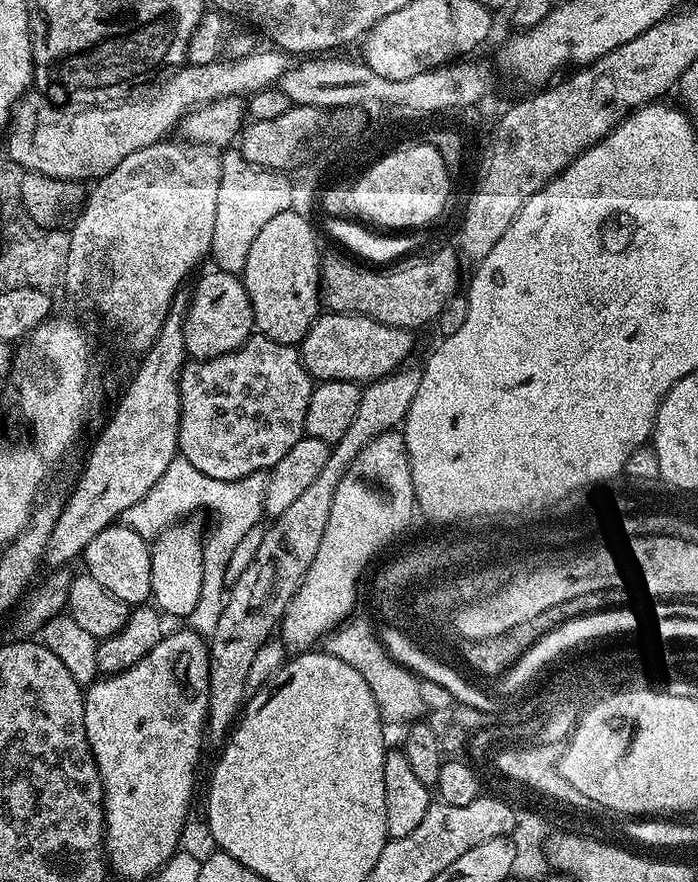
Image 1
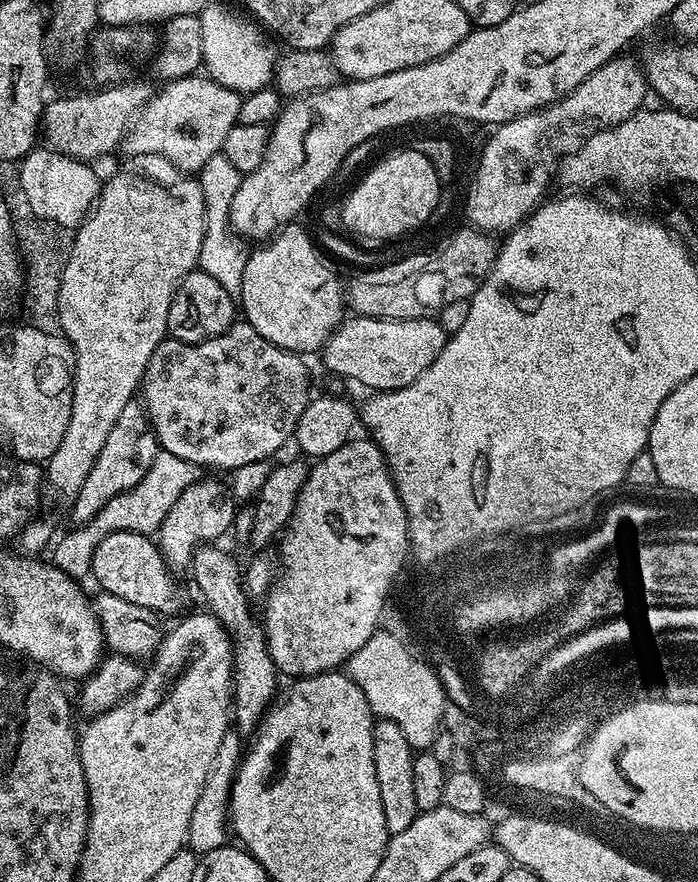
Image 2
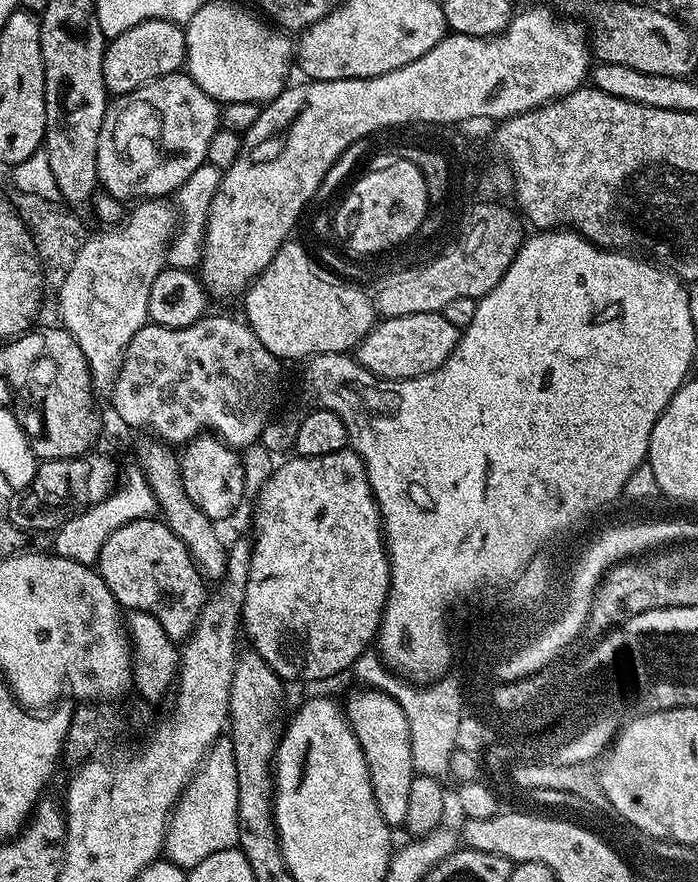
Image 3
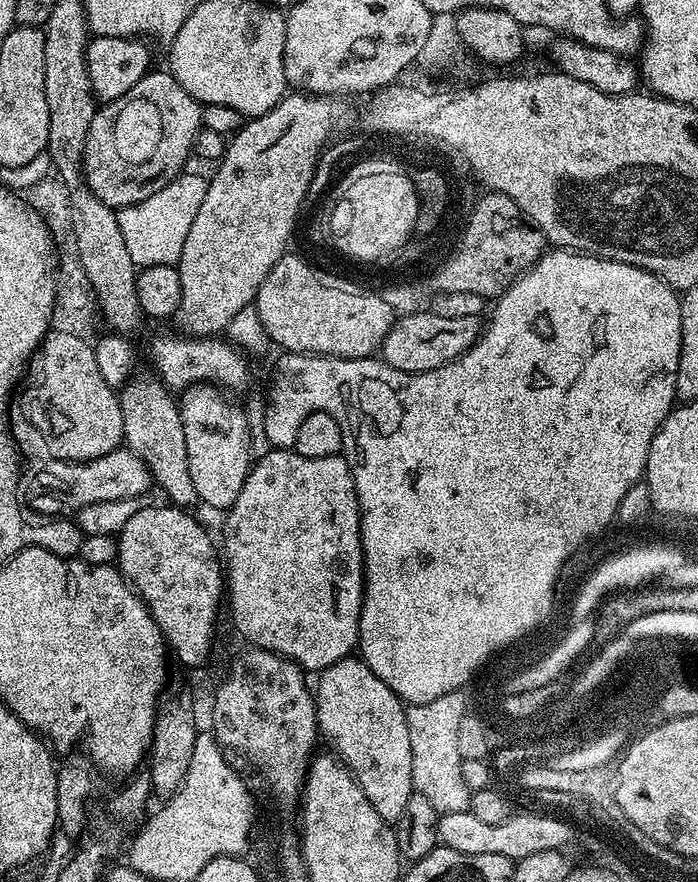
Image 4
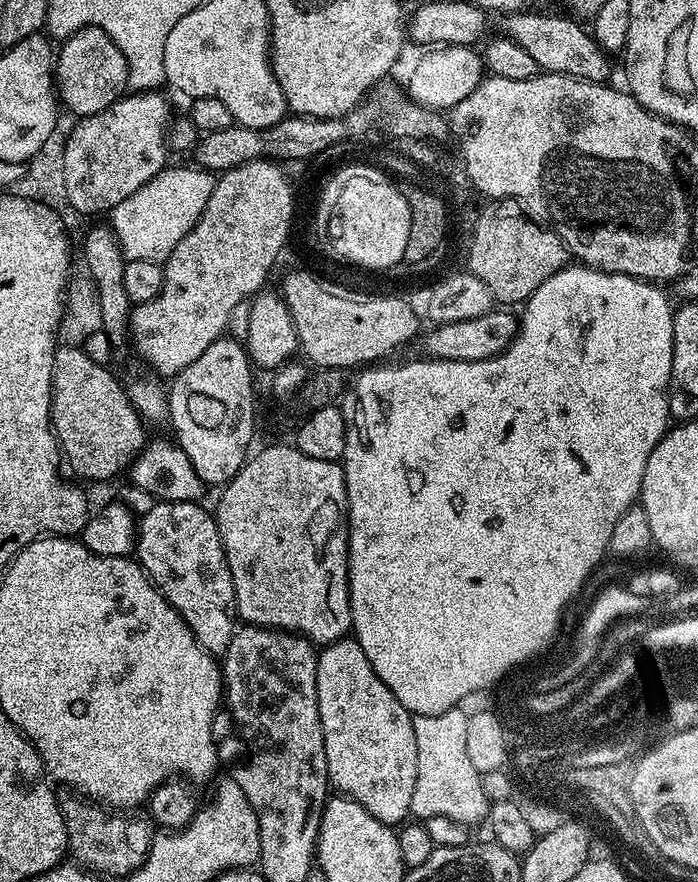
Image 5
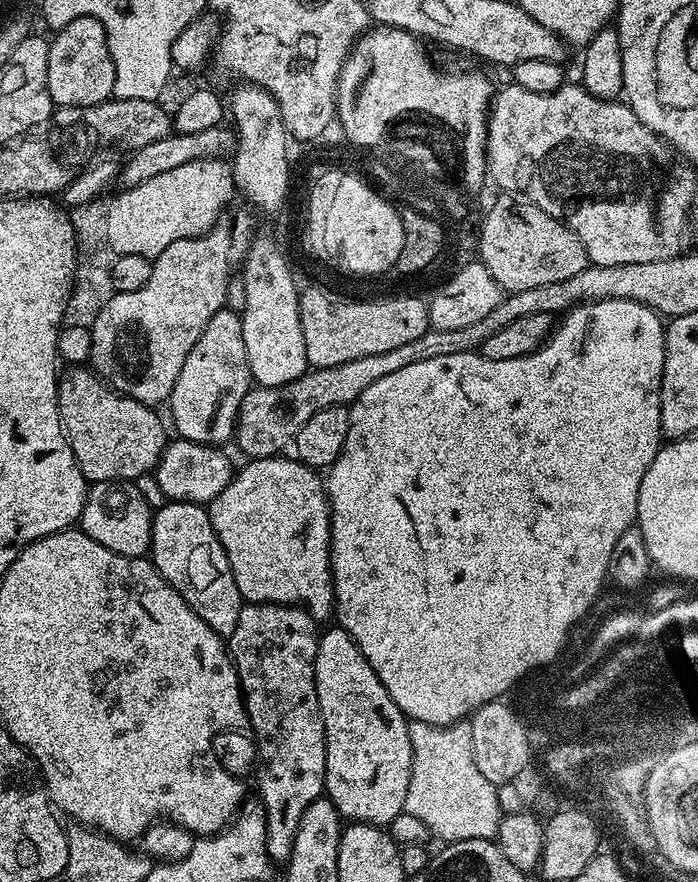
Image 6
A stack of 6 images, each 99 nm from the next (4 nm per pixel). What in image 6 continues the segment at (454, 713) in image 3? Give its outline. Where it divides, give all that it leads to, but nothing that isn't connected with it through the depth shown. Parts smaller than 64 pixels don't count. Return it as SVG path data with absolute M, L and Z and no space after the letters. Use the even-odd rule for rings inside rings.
M409 720L408 733L410 734L410 746L412 747L412 769L410 770L410 786L406 790L406 802L404 803L404 811L414 814L414 818L426 822L426 826L432 832L433 837L440 842L451 842L454 840L492 840L496 835L500 818L502 815L499 806L499 794L497 785L492 784L486 778L486 774L482 774L482 770L478 770L478 766L474 762L474 746L472 745L472 726L471 723L461 722L459 724L447 724L445 728L442 726L434 726L430 722L418 722L417 720Z

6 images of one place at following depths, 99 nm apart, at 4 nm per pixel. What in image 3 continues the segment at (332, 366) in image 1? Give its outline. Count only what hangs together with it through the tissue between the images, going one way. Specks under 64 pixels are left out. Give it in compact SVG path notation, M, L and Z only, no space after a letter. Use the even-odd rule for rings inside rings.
M443 312L402 314L377 319L355 349L355 359L382 380L409 380L430 374L450 358L458 346L462 330L454 322L446 322Z

